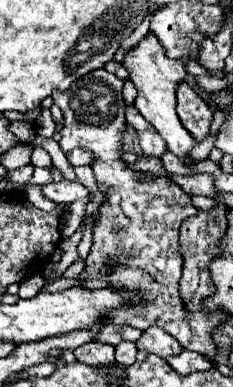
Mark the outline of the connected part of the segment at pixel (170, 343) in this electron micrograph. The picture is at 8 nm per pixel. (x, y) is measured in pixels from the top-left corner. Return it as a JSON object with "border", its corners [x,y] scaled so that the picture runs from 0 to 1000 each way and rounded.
{"border":[[[635,848],[609,858],[609,873],[584,884],[592,904],[618,904],[635,915],[670,915],[670,920],[695,920],[695,925],[721,925],[721,920],[755,920],[781,910],[781,894],[773,884],[712,863],[695,848]]]}

